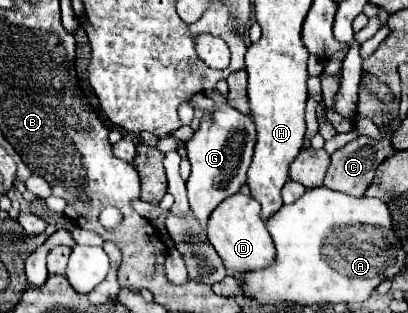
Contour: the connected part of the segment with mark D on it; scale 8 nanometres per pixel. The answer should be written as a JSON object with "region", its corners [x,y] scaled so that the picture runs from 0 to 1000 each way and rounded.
{"region":[[[578,617],[549,636],[549,649],[539,649],[520,674],[520,687],[510,693],[510,764],[549,834],[559,872],[627,866],[672,834],[672,776],[647,700],[637,693],[637,649],[613,623]]]}

